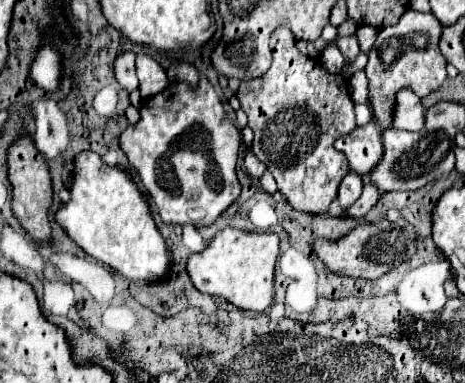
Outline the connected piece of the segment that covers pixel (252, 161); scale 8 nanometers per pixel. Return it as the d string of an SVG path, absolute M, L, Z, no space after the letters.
M247 151L245 153L245 167L247 167L247 171L249 171L249 175L251 177L255 177L255 179L259 179L261 175L263 175L263 171L267 169L251 151Z

